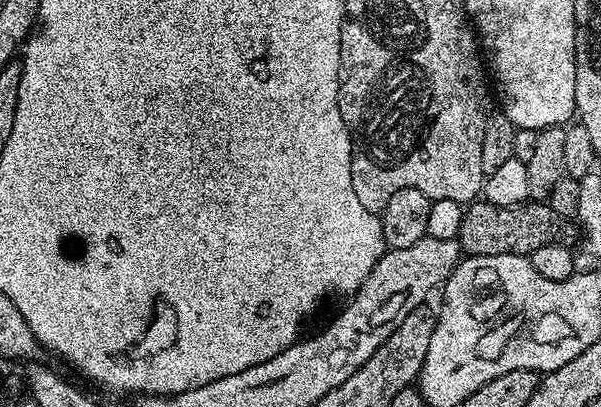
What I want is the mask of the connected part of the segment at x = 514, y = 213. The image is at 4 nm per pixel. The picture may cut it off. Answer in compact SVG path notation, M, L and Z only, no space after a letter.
M476 201L463 212L459 230L459 246L467 255L525 255L550 243L560 242L561 220L553 213L550 202L528 201L512 207L498 207L486 201Z

